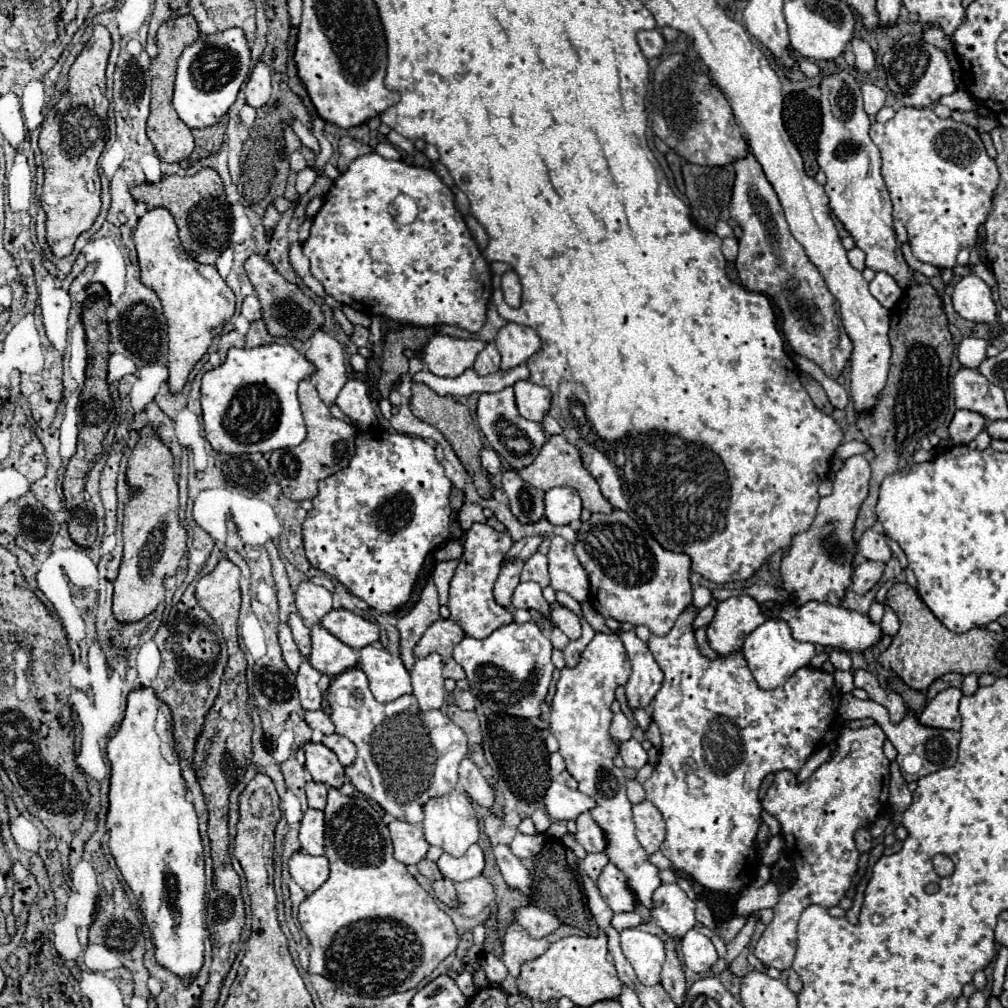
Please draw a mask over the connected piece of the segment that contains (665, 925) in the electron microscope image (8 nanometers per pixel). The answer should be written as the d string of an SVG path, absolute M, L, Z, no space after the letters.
M662 883L654 891L652 901L654 905L650 909L650 917L670 937L684 937L688 929L696 925L694 919L696 905L676 883Z

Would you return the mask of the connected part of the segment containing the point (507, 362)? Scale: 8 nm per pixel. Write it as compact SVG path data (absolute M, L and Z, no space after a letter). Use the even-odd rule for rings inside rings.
M506 323L498 331L494 343L502 355L502 369L512 369L526 363L536 351L540 351L540 337L534 329L518 323Z

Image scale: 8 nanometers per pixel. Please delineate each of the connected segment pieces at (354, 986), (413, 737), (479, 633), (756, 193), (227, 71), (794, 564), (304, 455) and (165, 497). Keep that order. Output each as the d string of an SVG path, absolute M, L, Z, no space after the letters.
M338 789L328 791L326 815L326 857L330 861L328 881L310 893L298 909L302 931L310 939L310 973L324 975L346 993L362 997L386 997L414 989L420 981L456 951L456 925L436 901L406 871L406 865L394 859L390 831L382 821L382 809L364 795L342 795Z
M348 669L336 675L328 689L328 703L332 709L330 719L336 725L336 733L350 739L358 749L354 765L346 767L346 775L360 793L372 797L392 817L408 823L420 823L424 819L422 809L426 801L438 795L446 795L456 787L458 765L468 753L468 737L440 709L422 711L414 695L402 695L390 703L378 703L368 689L368 679L362 669Z
M474 523L466 533L464 555L450 583L448 609L450 609L450 619L456 625L460 625L468 637L486 639L492 631L514 621L512 611L508 607L500 607L492 593L498 573L502 569L504 555L510 551L510 547L512 547L512 539L506 533L498 533L496 529L484 523Z
M750 155L734 163L736 181L730 201L730 217L742 227L736 269L748 291L770 297L782 317L782 335L802 357L814 361L828 377L838 377L848 363L840 351L842 321L836 299L828 291L820 271L810 263L802 245L790 235L780 201L764 177L758 161Z
M230 27L228 31L218 31L212 35L200 35L198 41L188 45L180 59L176 71L174 87L174 109L178 117L190 127L210 127L222 119L222 115L236 101L236 95L250 75L250 45L240 27Z
M854 455L844 461L844 467L836 473L834 491L828 497L820 499L818 515L812 521L810 529L804 533L796 533L792 537L792 545L788 555L782 557L780 577L782 589L790 593L786 603L802 607L808 601L826 603L828 593L836 593L838 601L844 599L850 583L852 583L852 559L856 553L854 543L854 521L858 517L860 503L864 503L868 495L868 481L870 481L870 465L864 455Z
M310 381L300 383L298 399L300 399L300 407L304 413L304 423L308 427L308 435L298 447L276 449L270 457L270 469L276 475L286 497L290 497L294 501L304 501L304 499L316 497L318 481L348 467L348 463L354 455L356 429L350 423L332 417L328 405L318 397L318 391L316 391L316 387L312 387Z
M146 425L140 431L140 439L128 459L128 473L126 479L132 487L140 487L132 501L124 509L124 557L120 565L118 579L114 583L114 617L122 623L138 621L150 615L162 601L164 601L164 579L176 575L180 567L180 559L186 553L186 531L178 517L178 481L174 471L174 457L168 445L158 437L152 425Z

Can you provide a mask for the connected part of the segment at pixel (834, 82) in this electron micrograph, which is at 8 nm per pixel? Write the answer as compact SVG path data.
M836 69L832 75L822 77L820 91L822 133L818 137L816 159L828 179L826 195L830 197L830 209L852 233L856 245L866 253L866 267L892 275L902 289L908 289L916 279L902 255L902 243L894 233L892 201L882 179L880 151L868 135L870 119L862 107L860 83L846 69Z

